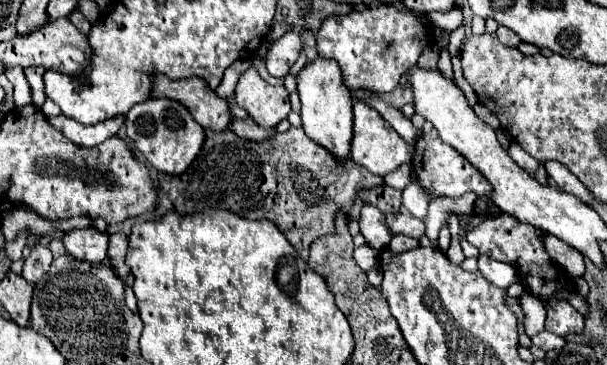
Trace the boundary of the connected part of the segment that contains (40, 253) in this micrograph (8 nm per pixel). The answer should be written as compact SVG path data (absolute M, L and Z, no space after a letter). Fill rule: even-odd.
M34 246L30 256L24 260L22 276L34 284L48 272L50 264L52 264L52 252L46 246Z

